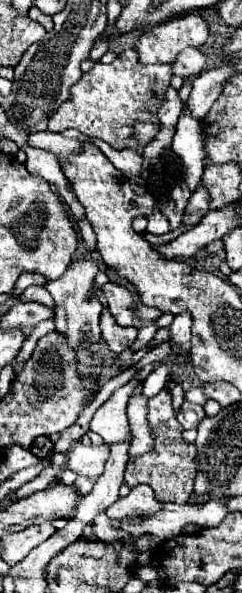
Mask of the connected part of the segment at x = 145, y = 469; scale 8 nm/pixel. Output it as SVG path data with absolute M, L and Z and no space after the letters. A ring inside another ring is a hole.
M163 390L157 396L149 400L149 422L151 428L157 436L155 440L155 450L151 454L143 454L139 458L131 458L127 462L125 470L125 482L133 488L137 484L149 484L155 492L155 496L161 502L177 502L177 504L187 504L191 494L193 494L193 478L195 478L195 444L187 444L181 438L181 424L175 418L173 406L171 406L171 392Z

